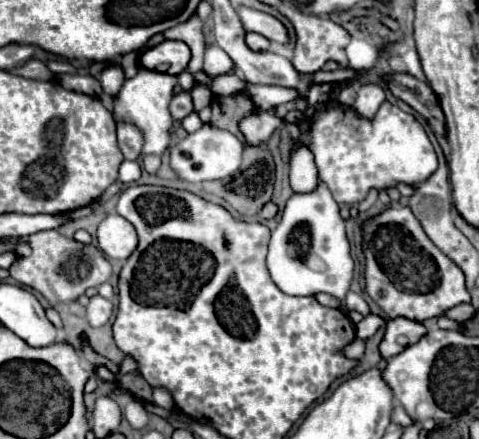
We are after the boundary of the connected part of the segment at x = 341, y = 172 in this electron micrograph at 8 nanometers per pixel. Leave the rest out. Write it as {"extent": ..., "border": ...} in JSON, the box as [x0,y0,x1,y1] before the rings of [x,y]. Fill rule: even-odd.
{"extent":[293,101,437,203],"border":[[[383,101],[379,111],[375,113],[373,119],[365,119],[359,113],[355,113],[351,107],[345,105],[325,105],[317,109],[309,119],[303,119],[297,123],[299,125],[299,139],[293,141],[293,149],[297,147],[309,147],[311,153],[315,155],[315,165],[319,169],[319,181],[323,181],[329,191],[333,193],[337,203],[361,203],[371,189],[385,191],[389,187],[397,187],[399,183],[407,185],[419,185],[427,181],[435,171],[437,171],[437,155],[435,149],[423,129],[423,125],[409,113],[401,111],[397,105]]]}

